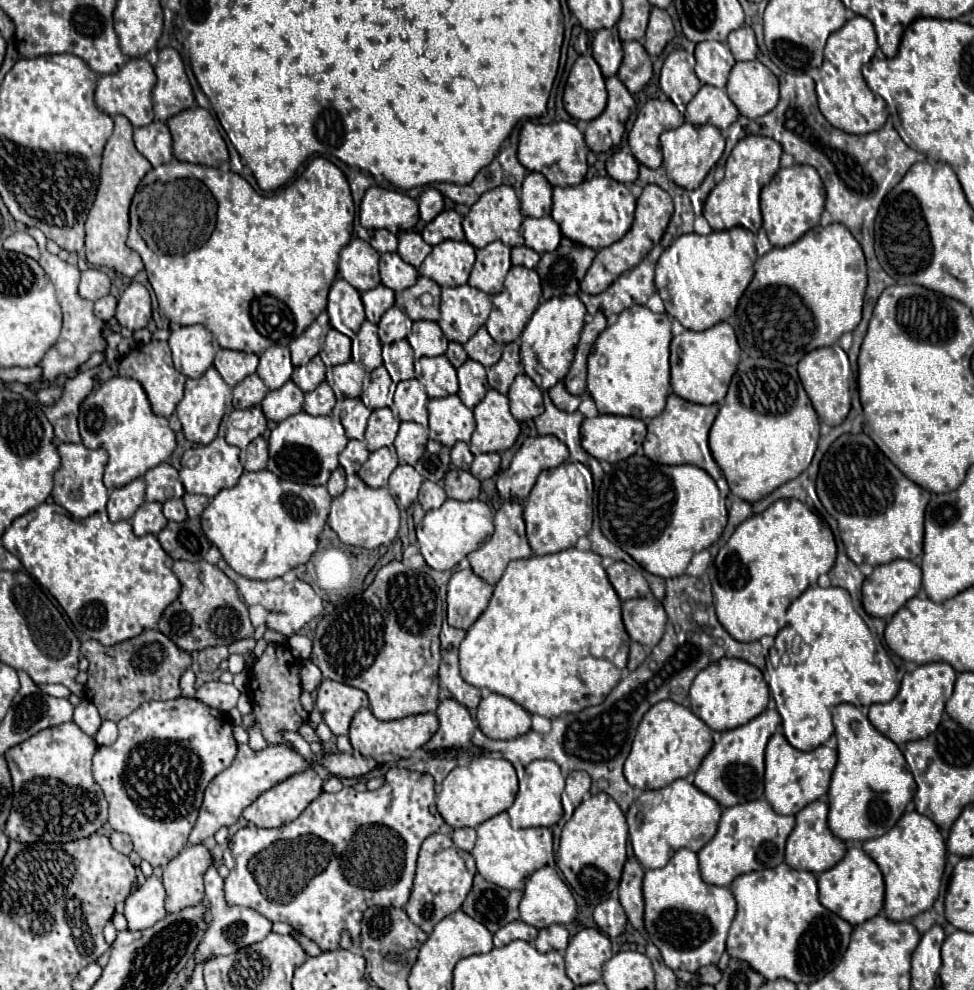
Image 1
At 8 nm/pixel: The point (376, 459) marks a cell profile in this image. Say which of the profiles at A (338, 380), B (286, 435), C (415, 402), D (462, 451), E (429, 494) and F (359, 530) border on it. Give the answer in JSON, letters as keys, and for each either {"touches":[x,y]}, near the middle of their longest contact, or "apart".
{"A":"apart","B":"apart","C":"apart","D":"apart","E":"apart","F":{"touches":[367,484]}}

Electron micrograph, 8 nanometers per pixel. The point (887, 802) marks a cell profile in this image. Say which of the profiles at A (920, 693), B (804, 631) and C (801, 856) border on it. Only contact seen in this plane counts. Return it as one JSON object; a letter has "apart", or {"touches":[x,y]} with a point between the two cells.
{"A":{"touches":[881,733]},"B":{"touches":[835,706]},"C":{"touches":[828,826]}}

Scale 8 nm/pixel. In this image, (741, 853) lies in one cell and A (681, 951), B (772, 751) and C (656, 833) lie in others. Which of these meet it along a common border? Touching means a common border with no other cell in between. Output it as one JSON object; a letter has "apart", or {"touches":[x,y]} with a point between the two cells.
{"A":{"touches":[701,875]},"B":{"touches":[778,812]},"C":{"touches":[715,831]}}

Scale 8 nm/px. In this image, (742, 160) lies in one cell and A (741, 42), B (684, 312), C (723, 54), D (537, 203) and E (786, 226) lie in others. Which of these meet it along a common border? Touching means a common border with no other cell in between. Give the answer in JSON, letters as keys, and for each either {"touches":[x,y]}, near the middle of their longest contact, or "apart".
{"A":"apart","B":{"touches":[736,226]},"C":"apart","D":"apart","E":{"touches":[759,199]}}

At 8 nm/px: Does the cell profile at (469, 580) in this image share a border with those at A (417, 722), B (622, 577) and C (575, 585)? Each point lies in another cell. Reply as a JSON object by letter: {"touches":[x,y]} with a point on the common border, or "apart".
{"A":"apart","B":"apart","C":{"touches":[485,608]}}

